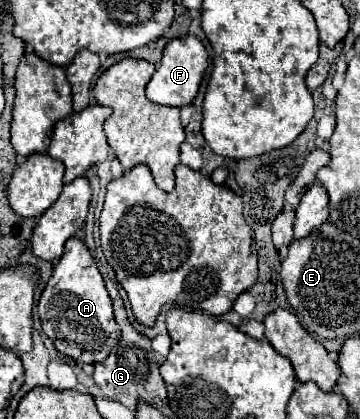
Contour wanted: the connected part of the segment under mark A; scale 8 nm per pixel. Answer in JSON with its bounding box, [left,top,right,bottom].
[38,237,120,363]

